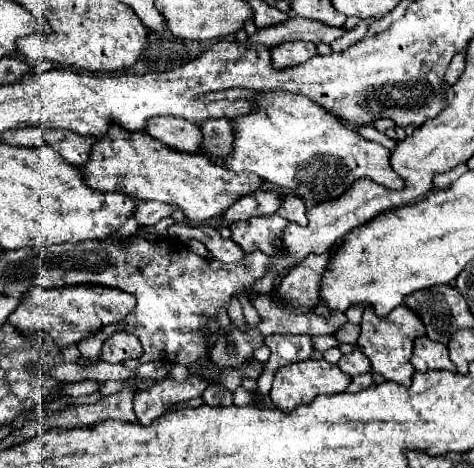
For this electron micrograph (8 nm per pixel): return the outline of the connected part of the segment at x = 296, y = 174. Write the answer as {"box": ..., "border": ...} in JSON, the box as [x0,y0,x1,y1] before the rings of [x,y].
{"box":[226,93,402,207],"border":[[[264,93],[260,109],[248,117],[232,119],[232,153],[226,157],[226,167],[232,171],[256,173],[288,193],[298,195],[306,207],[342,195],[352,181],[370,177],[372,181],[400,189],[402,181],[390,167],[390,151],[374,141],[360,137],[344,127],[328,111],[302,95]]]}

